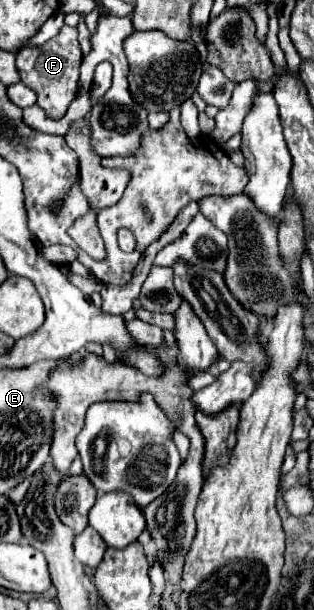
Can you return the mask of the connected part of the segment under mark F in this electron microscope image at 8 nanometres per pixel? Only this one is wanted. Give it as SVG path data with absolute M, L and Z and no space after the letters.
M63 25L59 35L43 43L41 47L25 47L17 53L17 71L21 75L21 81L37 93L37 105L51 119L61 119L69 103L75 99L81 59L83 59L83 53L79 51L77 27L69 27L69 25Z

